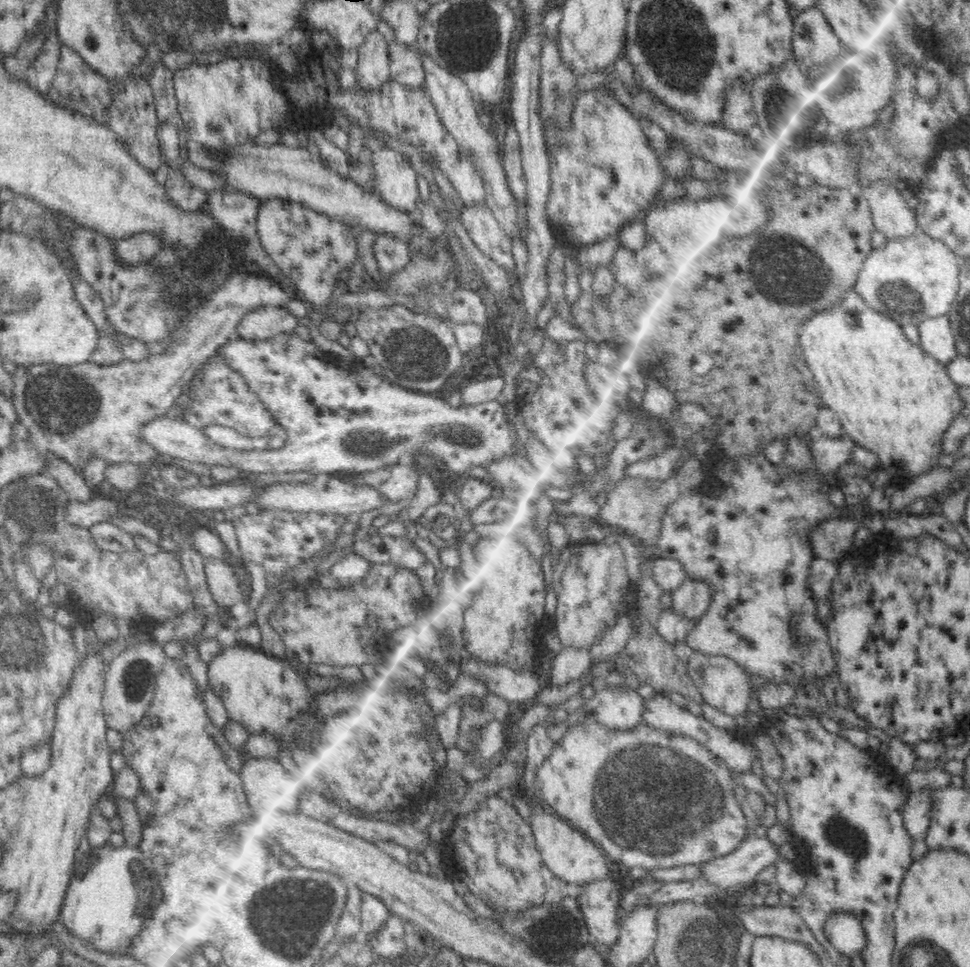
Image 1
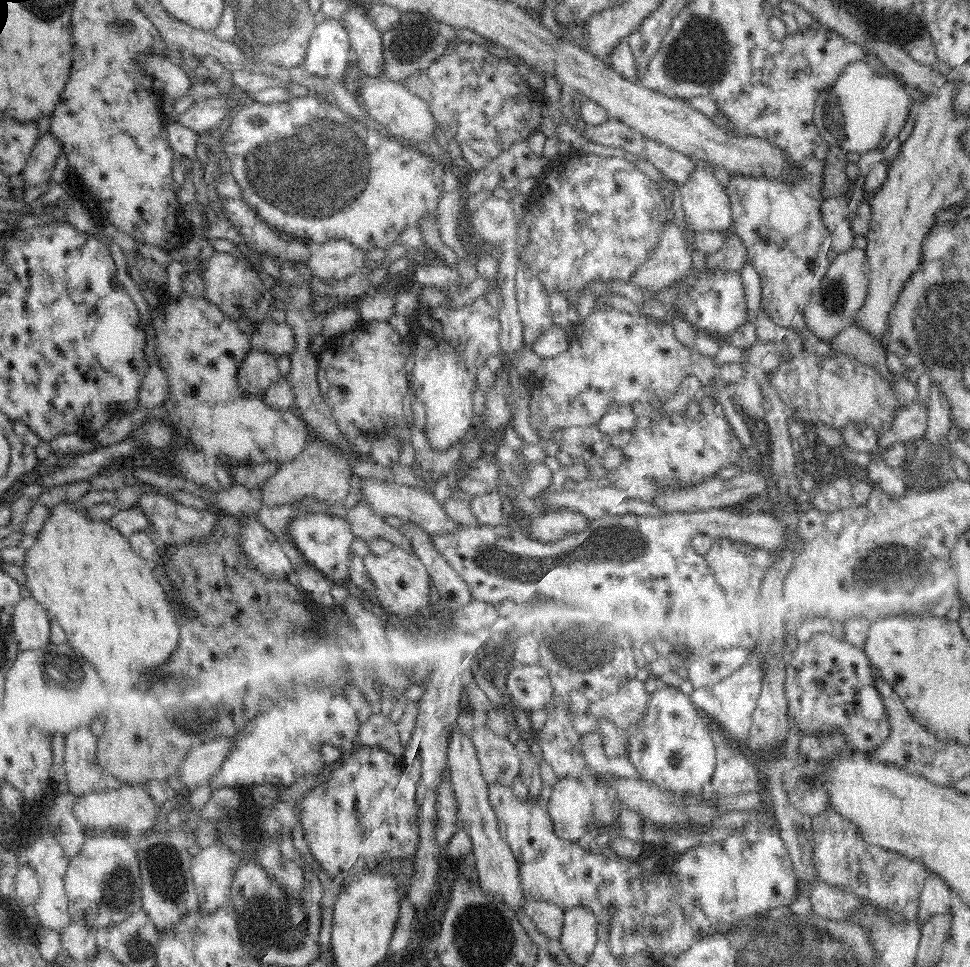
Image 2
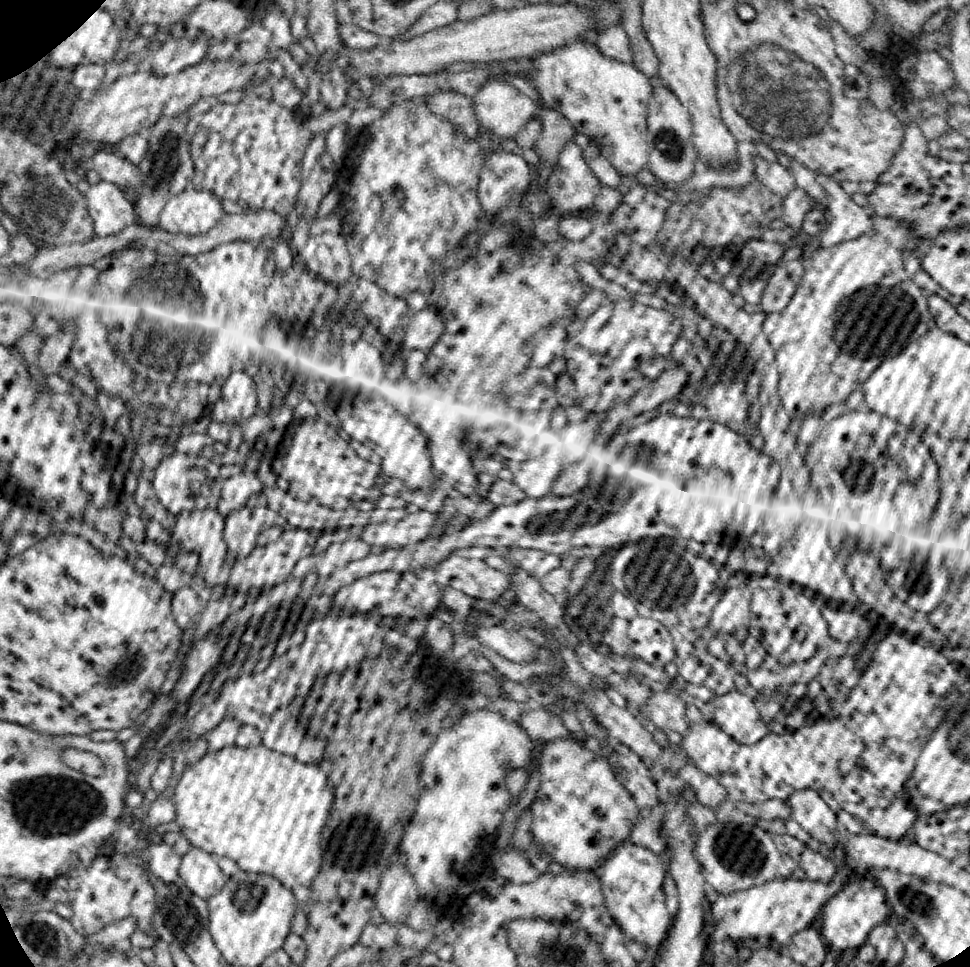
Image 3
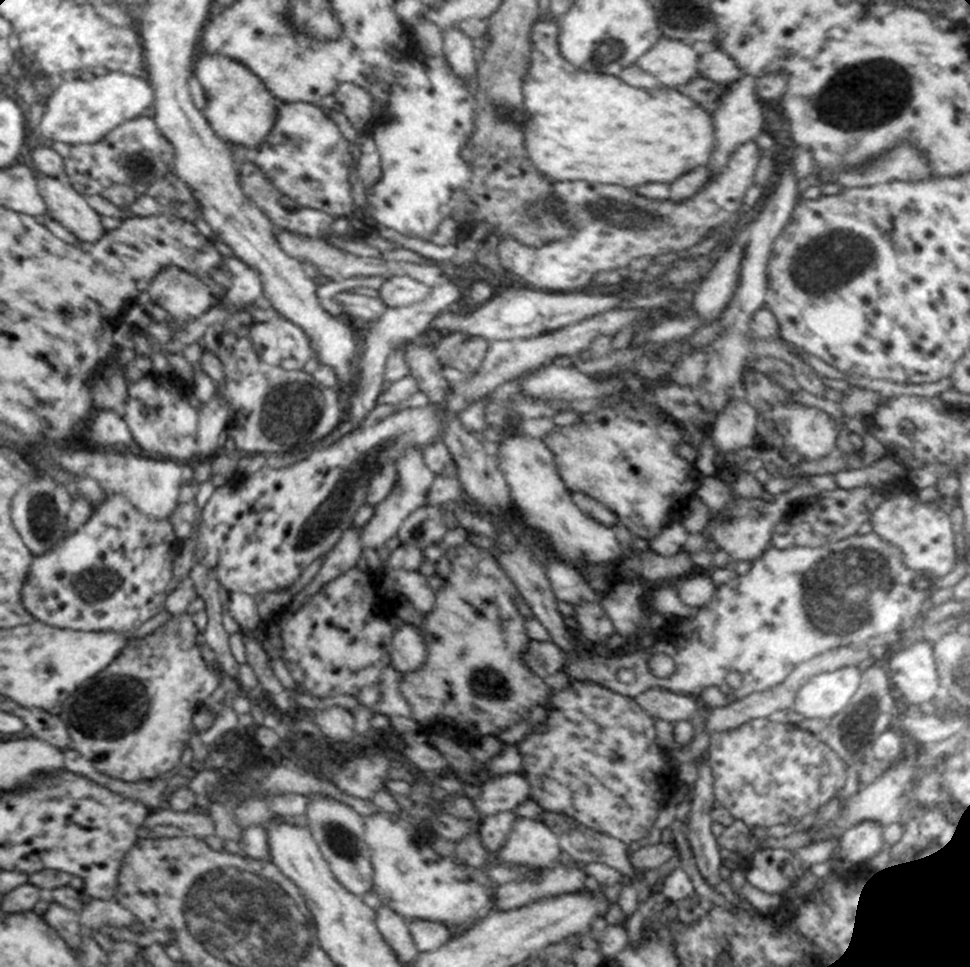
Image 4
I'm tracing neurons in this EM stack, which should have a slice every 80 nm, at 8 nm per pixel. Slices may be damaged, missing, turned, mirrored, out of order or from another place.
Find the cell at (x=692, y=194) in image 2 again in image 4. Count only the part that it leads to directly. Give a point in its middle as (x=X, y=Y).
(x=532, y=843)

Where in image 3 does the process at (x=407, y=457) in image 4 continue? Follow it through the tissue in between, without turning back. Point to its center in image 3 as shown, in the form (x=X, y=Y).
(x=533, y=478)

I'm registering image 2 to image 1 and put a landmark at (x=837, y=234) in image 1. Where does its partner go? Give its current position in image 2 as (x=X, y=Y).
(x=135, y=729)

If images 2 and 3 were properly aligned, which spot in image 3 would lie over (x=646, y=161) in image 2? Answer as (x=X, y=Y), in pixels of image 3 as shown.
(x=421, y=97)

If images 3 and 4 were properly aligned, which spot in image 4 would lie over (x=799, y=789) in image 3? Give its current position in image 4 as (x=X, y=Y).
(x=103, y=244)

